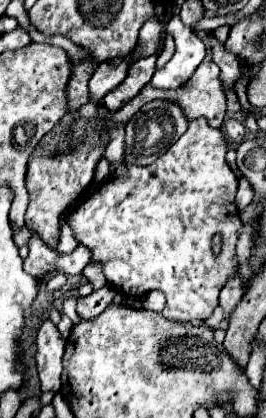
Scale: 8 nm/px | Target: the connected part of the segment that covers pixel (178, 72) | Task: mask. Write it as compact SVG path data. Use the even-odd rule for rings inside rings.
M178 16L170 18L168 34L174 36L176 52L174 52L172 60L164 68L156 70L156 74L152 76L150 84L154 84L156 88L174 90L174 88L182 86L194 74L194 70L198 68L198 64L206 56L206 46L194 34L192 28L188 28L188 26L184 26L180 22Z

